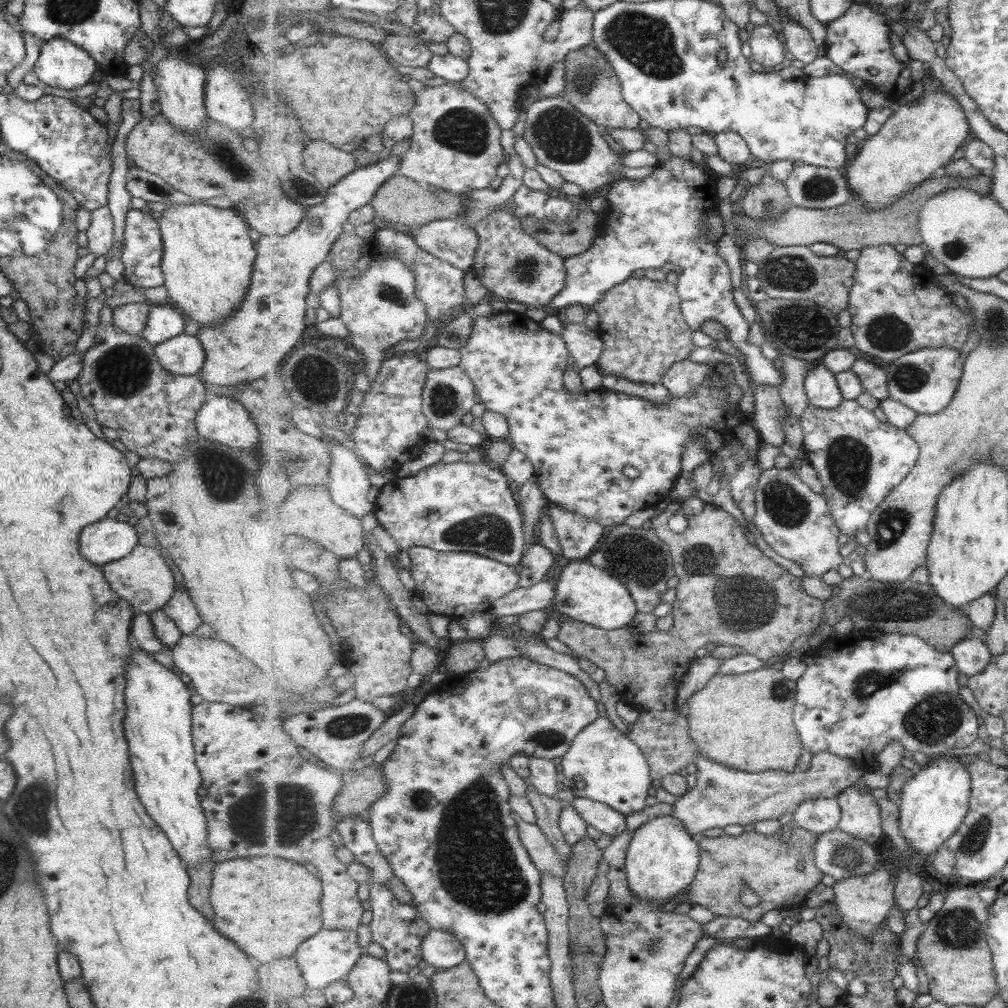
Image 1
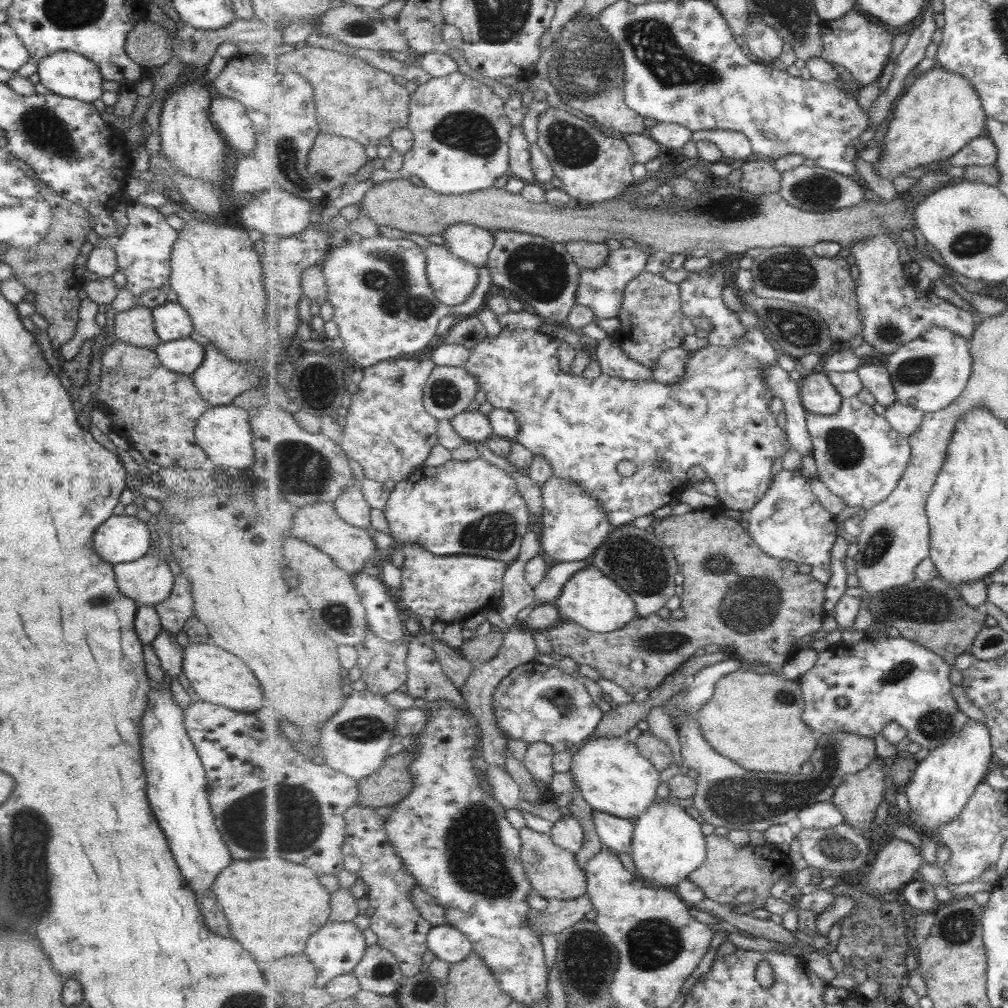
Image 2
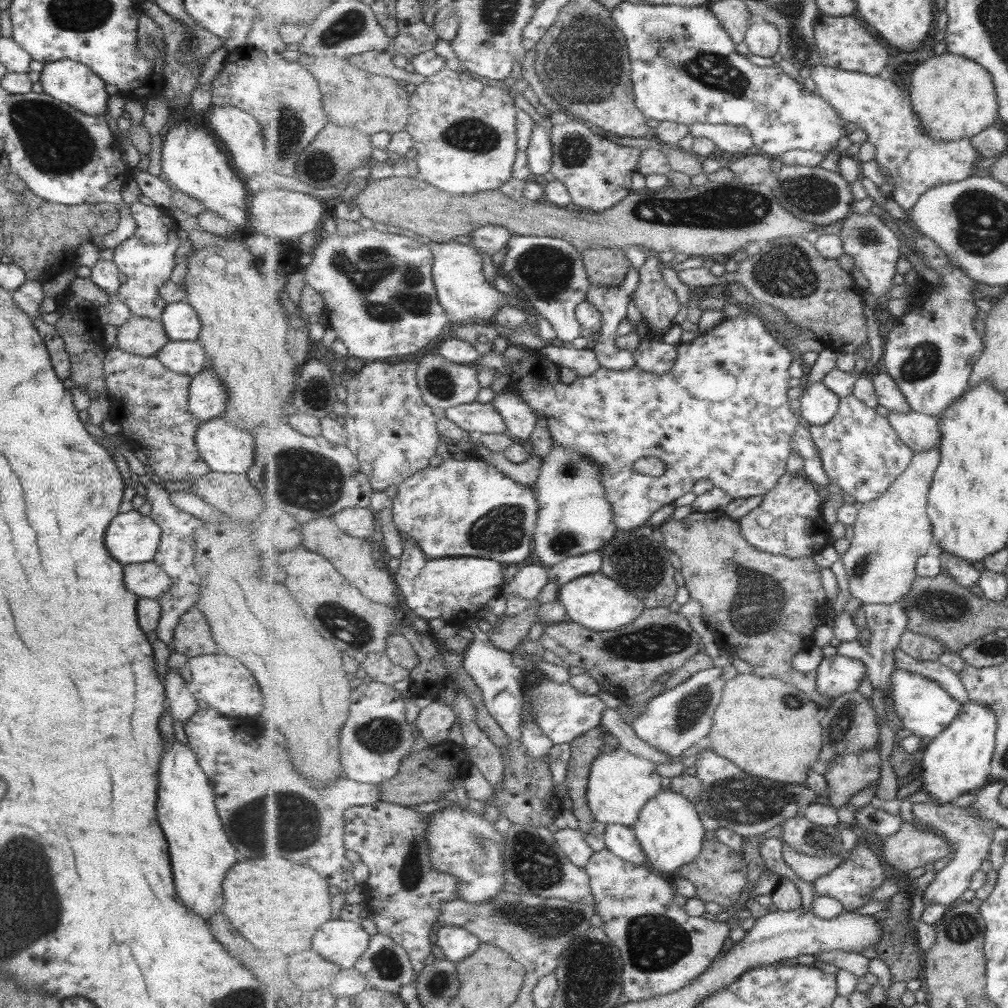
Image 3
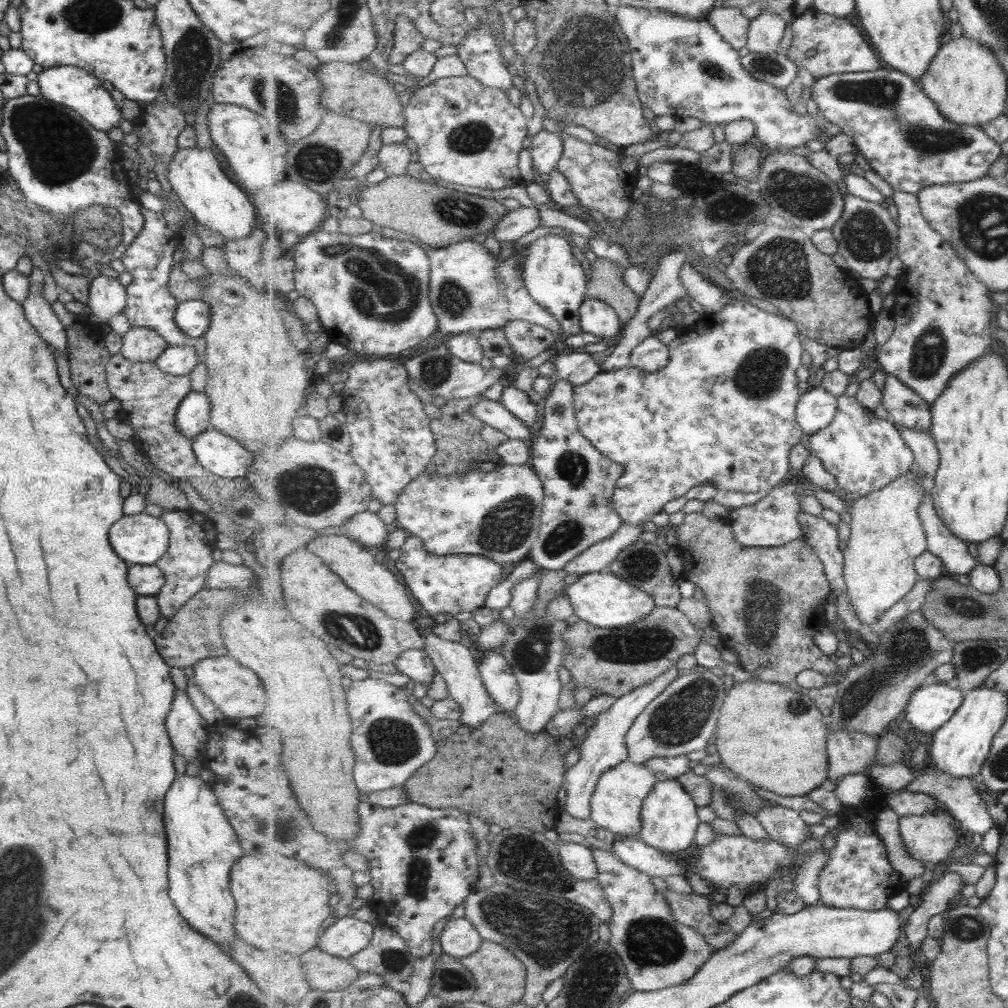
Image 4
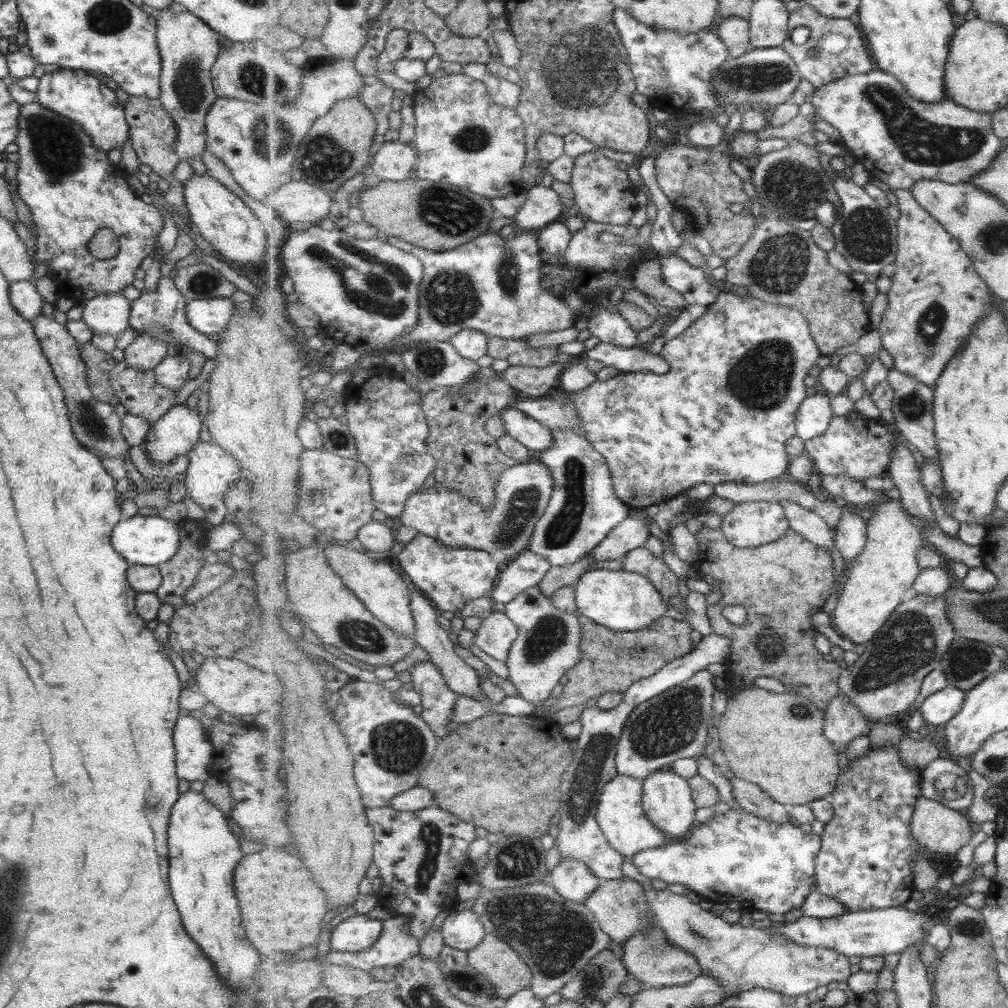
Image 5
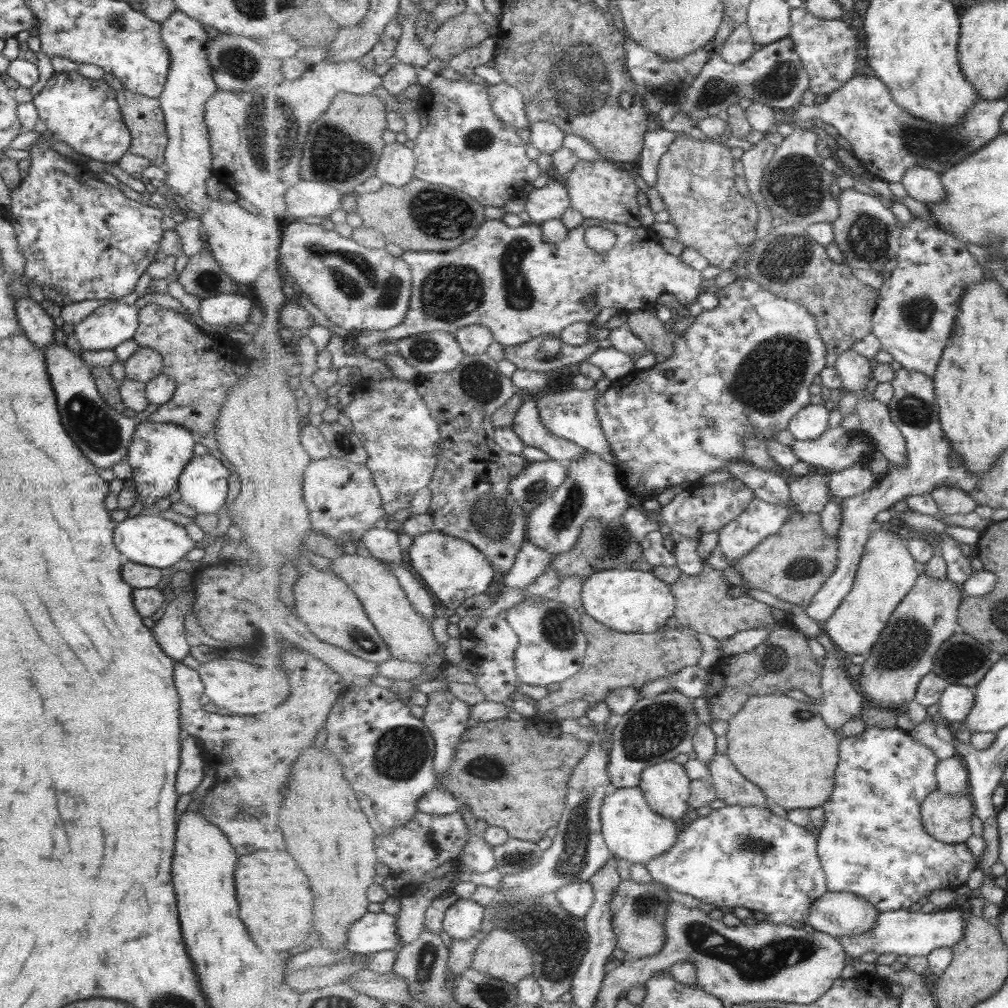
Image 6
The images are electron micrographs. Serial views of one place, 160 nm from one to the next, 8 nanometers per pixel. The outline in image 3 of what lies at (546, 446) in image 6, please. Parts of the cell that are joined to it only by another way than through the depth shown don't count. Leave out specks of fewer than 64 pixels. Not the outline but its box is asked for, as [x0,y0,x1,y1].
[444,403,507,434]

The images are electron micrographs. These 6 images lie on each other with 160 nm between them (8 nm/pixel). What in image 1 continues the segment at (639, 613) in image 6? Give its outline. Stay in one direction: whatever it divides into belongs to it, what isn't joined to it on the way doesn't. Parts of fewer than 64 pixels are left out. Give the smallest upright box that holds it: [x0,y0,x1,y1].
[552,559,637,630]

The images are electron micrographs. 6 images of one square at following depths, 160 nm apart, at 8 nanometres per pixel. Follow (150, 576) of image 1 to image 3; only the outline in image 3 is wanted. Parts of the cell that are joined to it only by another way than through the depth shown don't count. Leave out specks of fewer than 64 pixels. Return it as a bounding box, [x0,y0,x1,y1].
[122,560,171,599]

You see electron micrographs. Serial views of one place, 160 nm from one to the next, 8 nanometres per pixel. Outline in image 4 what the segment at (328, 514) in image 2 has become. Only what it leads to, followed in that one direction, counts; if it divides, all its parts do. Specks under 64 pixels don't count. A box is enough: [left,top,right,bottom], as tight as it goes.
[307,535,415,621]

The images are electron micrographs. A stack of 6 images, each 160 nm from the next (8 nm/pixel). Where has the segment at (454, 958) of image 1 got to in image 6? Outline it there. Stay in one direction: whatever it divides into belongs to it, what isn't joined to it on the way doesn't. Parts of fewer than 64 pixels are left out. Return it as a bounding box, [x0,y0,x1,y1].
[443,899,485,940]

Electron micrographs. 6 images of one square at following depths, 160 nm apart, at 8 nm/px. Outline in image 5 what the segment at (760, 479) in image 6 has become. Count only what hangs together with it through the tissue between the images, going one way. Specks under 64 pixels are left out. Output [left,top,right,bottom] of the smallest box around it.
[780,501,836,553]

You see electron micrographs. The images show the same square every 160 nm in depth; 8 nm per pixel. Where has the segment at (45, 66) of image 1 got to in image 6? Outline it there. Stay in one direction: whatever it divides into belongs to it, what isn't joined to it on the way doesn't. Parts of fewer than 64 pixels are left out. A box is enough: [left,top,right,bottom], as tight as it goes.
[30,70,130,163]

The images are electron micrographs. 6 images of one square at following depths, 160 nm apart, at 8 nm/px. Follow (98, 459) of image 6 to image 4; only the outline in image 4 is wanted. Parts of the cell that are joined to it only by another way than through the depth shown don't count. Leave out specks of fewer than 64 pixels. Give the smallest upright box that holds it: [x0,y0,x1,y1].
[20,268,66,356]

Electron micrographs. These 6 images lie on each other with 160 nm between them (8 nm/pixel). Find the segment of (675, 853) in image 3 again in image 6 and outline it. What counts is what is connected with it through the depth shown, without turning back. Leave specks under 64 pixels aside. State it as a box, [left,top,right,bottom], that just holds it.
[640,760,692,821]

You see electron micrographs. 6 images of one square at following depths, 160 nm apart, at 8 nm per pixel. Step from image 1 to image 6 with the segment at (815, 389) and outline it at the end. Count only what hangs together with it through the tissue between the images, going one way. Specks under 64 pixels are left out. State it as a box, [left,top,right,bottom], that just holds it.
[788,403,830,440]

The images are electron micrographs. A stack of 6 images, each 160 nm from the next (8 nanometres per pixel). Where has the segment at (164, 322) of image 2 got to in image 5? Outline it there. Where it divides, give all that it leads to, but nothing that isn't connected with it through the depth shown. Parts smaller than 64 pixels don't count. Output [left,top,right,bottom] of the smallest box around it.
[184,298,235,334]

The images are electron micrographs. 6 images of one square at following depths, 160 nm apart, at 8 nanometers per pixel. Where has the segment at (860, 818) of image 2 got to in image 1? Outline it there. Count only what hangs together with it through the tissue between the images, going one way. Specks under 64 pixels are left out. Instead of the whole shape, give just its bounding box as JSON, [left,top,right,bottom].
[837,786,884,845]

